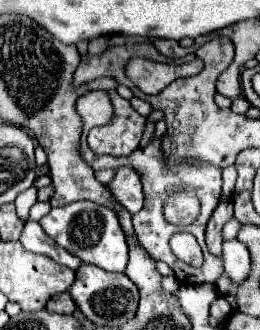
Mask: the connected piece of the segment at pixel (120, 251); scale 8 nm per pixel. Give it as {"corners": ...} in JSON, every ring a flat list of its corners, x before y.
{"corners":[[81,200,81,202,61,206,61,208,53,208,47,216,43,216,39,220,39,224,59,246,63,246,67,252,79,256,81,262,95,264,109,272,125,272,127,260,129,260,129,256,127,256,129,246,127,246,127,238,121,230,119,218,111,208,89,202,89,200]]}

